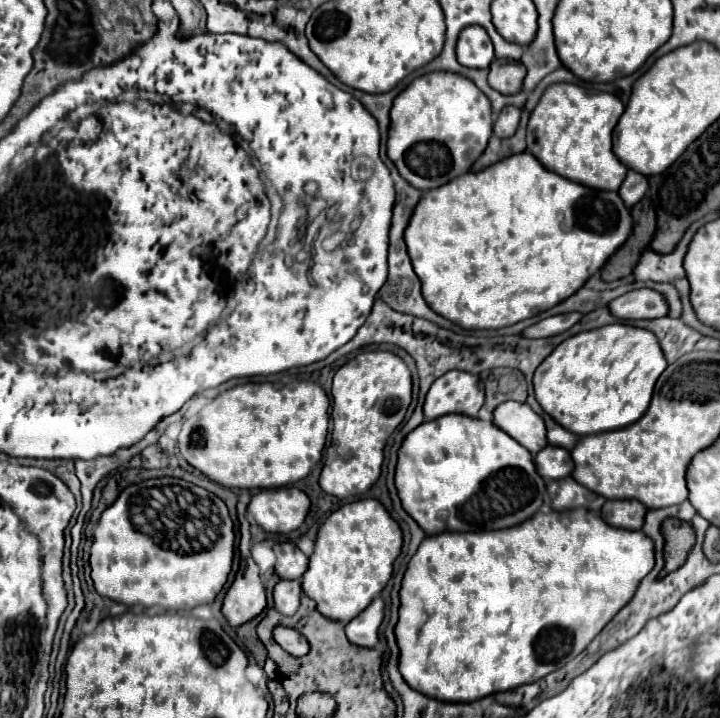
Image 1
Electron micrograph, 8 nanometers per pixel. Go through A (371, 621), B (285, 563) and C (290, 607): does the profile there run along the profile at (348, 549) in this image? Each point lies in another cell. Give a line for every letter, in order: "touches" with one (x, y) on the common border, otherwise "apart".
A: touches (362, 610)
B: touches (307, 568)
C: touches (301, 586)

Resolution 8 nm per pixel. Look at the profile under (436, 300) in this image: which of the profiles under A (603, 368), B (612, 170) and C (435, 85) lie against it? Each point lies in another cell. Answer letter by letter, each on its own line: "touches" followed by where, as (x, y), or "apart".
A: apart
B: touches (565, 177)
C: touches (446, 182)

